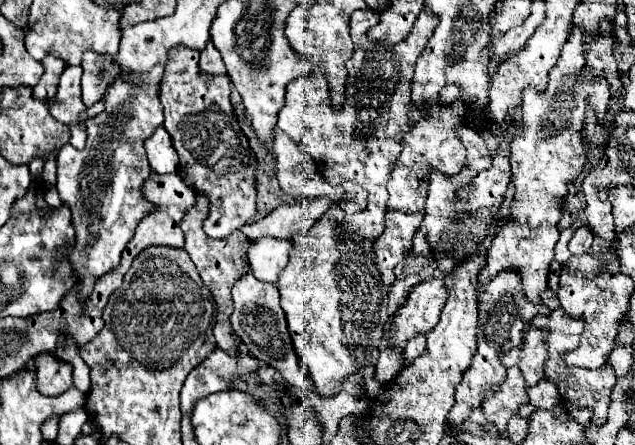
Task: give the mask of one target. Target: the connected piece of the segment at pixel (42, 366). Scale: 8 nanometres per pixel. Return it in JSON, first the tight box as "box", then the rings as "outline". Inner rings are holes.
{"box":[33,354,73,396],"outline":[[[41,354],[35,358],[33,366],[37,370],[37,390],[41,394],[59,396],[73,386],[73,366],[69,362],[59,362],[53,354]]]}

